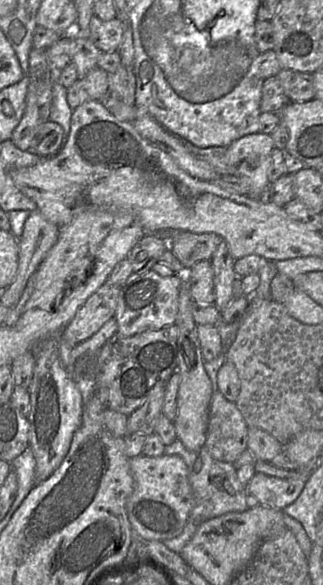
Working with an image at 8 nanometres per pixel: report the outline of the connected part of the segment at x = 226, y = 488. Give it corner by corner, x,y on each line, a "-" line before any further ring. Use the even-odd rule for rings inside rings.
204,445
199,449
198,455
201,457
203,466
200,471
192,472
191,475
189,475
189,482
193,492
192,510
181,534
175,538
163,541
164,545
173,552
179,550
180,546
187,543
203,522
228,512
241,512
245,508
245,505
247,505
246,498
248,492
246,485
242,484
237,477
237,469
229,465
225,467
215,465
217,460
210,455
-
214,472
222,474
220,482
219,479
218,482
212,479
-
219,483
222,483
220,490
217,485

